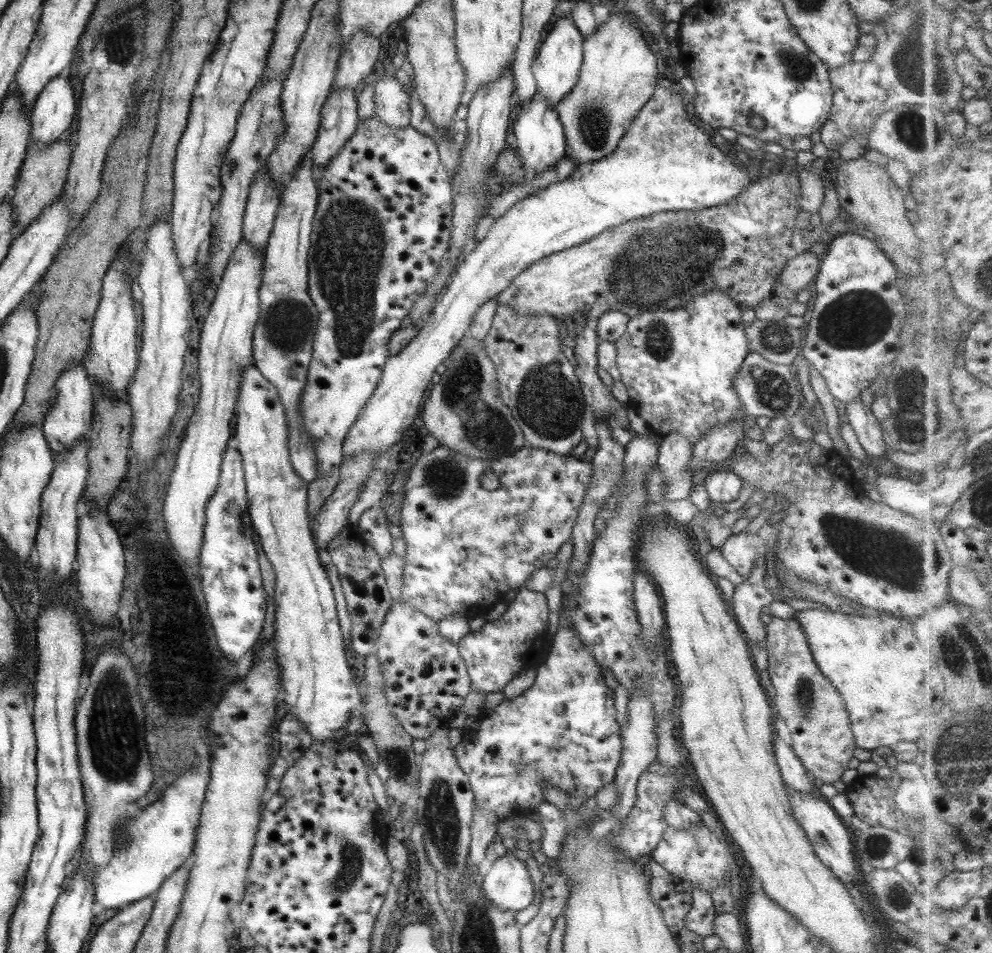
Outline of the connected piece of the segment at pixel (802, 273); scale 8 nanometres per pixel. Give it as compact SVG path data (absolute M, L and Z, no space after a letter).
M809 250L793 256L791 260L785 263L783 269L781 269L781 284L787 286L793 292L803 290L818 274L820 258Z

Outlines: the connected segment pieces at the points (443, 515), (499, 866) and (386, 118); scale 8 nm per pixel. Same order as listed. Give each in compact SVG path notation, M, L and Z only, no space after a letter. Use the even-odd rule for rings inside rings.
M527 444L513 452L513 454L509 454L509 456L491 458L491 460L467 458L467 456L457 454L453 450L447 450L443 446L437 446L431 452L422 452L415 464L411 466L403 486L404 496L401 505L400 530L406 551L402 558L404 568L402 571L402 586L400 587L400 602L409 608L413 608L413 610L417 610L417 612L423 613L423 616L427 616L426 618L435 623L443 621L451 614L461 614L461 616L467 616L468 619L483 617L496 603L502 603L507 592L519 587L521 589L525 580L531 577L531 573L544 567L547 559L555 557L559 546L564 541L570 540L571 529L575 525L577 511L583 503L583 497L585 497L585 491L589 487L591 475L593 475L593 466L591 466L589 460L577 460L577 458L570 455L551 454L543 448L530 448ZM481 470L494 472L500 484L499 488L491 491L483 489L479 477Z
M506 850L503 857L492 862L481 881L481 892L489 904L515 914L531 904L534 893L525 862L516 860L511 852Z
M377 74L374 86L373 105L374 118L389 128L403 128L410 122L407 94L393 77Z

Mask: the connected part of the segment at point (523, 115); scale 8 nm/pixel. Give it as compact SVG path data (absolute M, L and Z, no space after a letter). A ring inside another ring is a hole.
M531 99L523 109L519 110L517 118L512 120L510 127L515 136L515 154L519 162L523 164L525 172L531 175L543 170L551 170L551 166L567 154L563 126L559 123L553 107L548 106L544 100Z

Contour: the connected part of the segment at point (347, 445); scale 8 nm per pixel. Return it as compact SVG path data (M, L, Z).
M662 86L654 88L651 98L647 99L643 108L632 119L617 147L610 154L603 156L599 161L579 164L564 180L539 188L537 192L517 201L500 218L486 226L475 245L464 248L455 272L449 277L443 292L438 294L431 312L423 320L421 329L397 354L387 357L372 396L367 399L343 439L343 458L351 458L351 454L361 452L387 450L401 438L407 428L417 422L417 408L421 404L427 384L431 382L435 368L449 357L455 344L467 333L477 308L507 288L512 278L532 262L551 253L577 246L619 224L661 210L701 210L722 205L737 197L745 185L753 183L755 167L749 168L730 162L709 142L708 135L699 130L688 109L684 93L677 86L672 90Z

